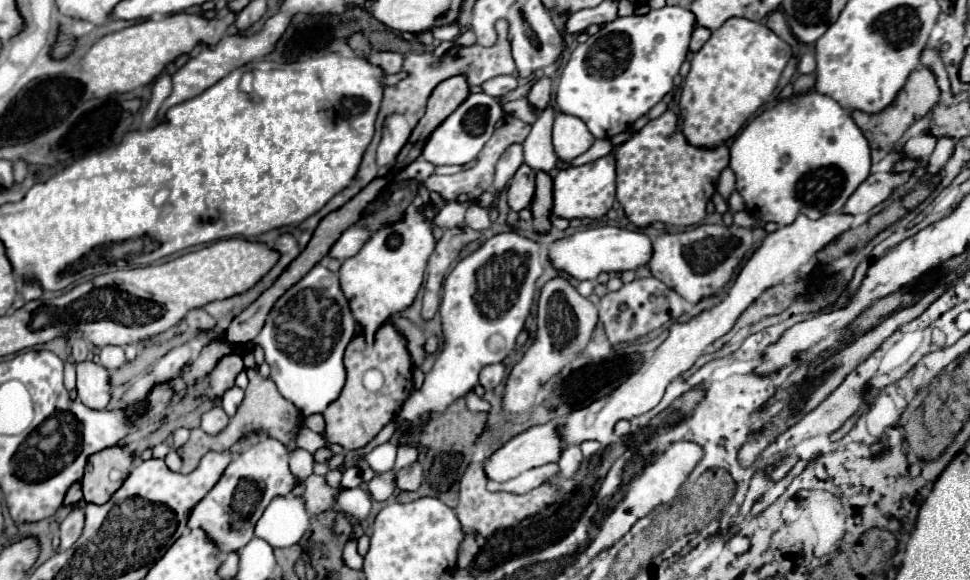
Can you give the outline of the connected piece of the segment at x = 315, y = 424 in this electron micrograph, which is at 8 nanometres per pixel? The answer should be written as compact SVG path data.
M311 415L305 419L305 427L309 427L311 431L323 435L325 433L325 420L321 415Z

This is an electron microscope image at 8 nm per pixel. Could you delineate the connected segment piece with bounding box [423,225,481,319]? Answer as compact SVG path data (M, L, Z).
M467 225L445 229L443 237L437 241L437 247L433 255L429 257L427 265L427 283L425 283L425 293L423 293L423 317L431 319L435 311L439 309L439 291L441 291L441 281L451 265L451 261L459 255L459 251L469 243L481 237L481 231L475 231Z

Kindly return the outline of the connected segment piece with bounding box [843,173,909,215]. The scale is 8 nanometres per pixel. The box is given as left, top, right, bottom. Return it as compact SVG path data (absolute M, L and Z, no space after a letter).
M871 173L849 197L849 201L843 207L843 213L869 213L877 203L889 199L893 189L905 185L907 181L909 173Z

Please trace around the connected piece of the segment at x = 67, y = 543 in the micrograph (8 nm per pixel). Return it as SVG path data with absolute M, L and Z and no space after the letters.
M75 507L61 523L61 545L59 545L61 551L69 549L79 539L83 531L83 523L85 523L85 511L83 507Z

